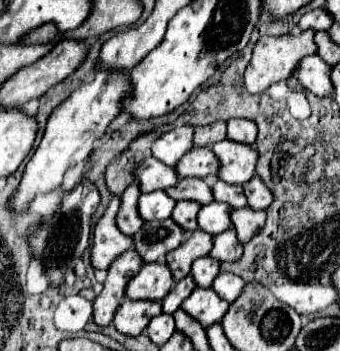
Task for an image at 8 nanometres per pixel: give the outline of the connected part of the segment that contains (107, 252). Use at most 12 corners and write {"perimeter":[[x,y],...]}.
{"perimeter":[[120,198],[110,200],[98,220],[90,248],[94,270],[106,270],[132,248],[116,226]]}

